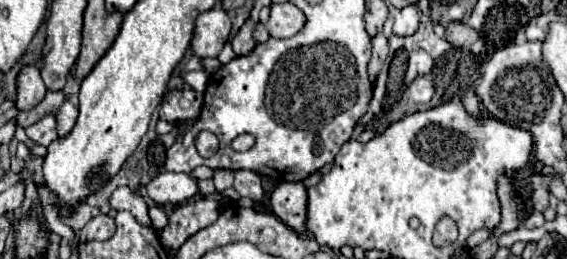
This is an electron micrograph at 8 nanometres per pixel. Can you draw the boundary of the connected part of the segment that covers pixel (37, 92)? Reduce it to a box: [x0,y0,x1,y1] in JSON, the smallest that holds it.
[17,66,47,110]

